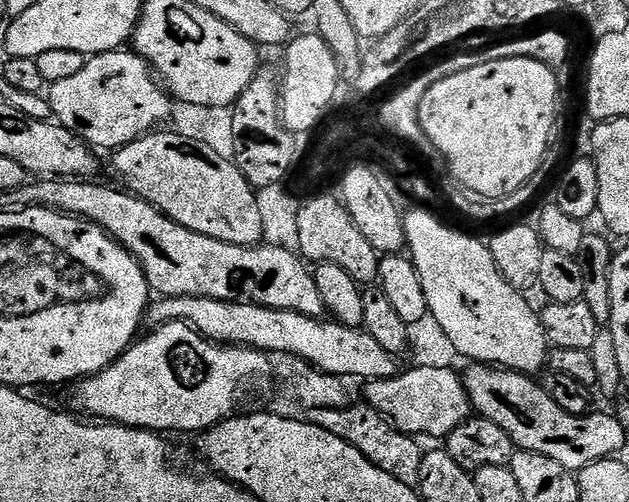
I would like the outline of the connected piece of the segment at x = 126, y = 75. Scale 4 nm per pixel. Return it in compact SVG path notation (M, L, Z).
M134 51L97 53L89 56L82 71L77 71L73 77L62 79L59 83L48 85L46 96L52 108L53 118L59 124L74 136L81 137L89 146L97 150L108 149L107 151L121 149L124 145L143 137L145 133L163 126L160 124L171 115L172 105L174 106L173 98L154 76L152 66Z

